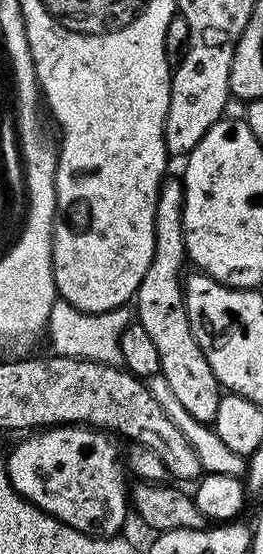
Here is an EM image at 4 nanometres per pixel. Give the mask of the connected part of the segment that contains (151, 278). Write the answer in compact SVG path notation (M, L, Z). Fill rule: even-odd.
M168 178L160 185L160 193L156 196L154 238L154 258L150 262L150 270L146 270L146 278L142 278L136 291L134 316L142 330L150 334L154 347L158 350L160 375L166 378L166 383L178 397L178 402L182 402L186 414L192 415L198 422L211 425L214 414L218 414L222 389L214 378L214 370L210 370L210 362L206 362L206 354L202 354L190 330L184 305L184 185L179 179Z

